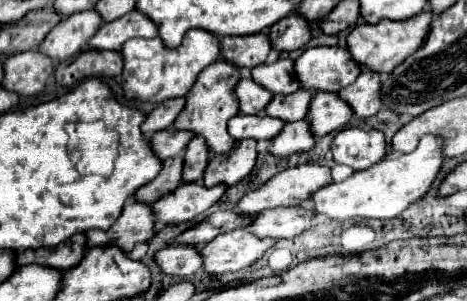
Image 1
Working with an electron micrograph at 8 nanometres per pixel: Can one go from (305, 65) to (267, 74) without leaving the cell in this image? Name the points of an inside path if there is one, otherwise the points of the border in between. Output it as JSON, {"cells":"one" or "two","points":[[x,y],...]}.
{"cells":"two","points":[[294,62],[295,73],[297,74],[299,81],[301,82],[302,88]]}

